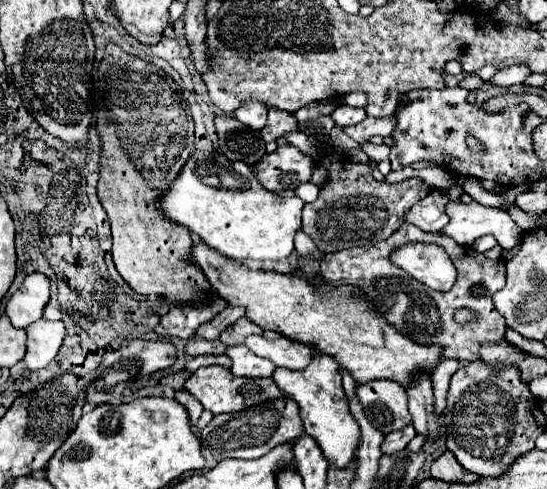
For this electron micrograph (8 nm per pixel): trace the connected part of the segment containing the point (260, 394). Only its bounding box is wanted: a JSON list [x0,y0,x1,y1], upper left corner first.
[184,365,284,415]

